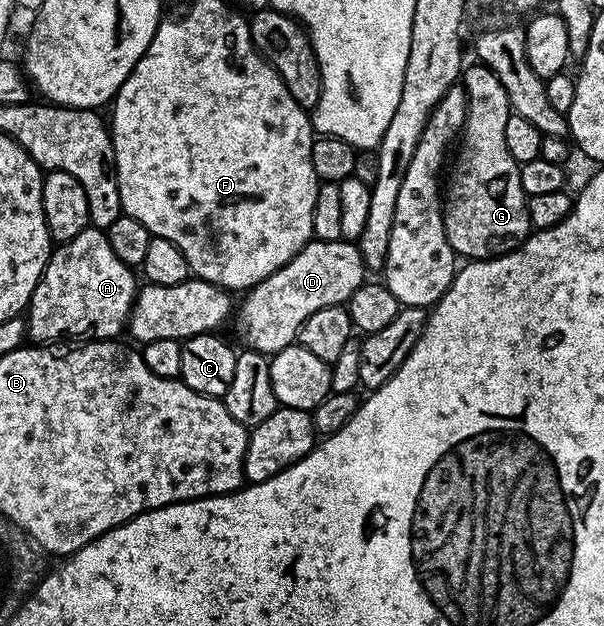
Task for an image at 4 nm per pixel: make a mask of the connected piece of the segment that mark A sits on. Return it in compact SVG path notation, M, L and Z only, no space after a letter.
M88 226L72 241L59 243L50 252L44 273L25 312L26 334L35 344L50 345L53 339L114 341L128 327L130 310L138 293L135 272L108 245L101 227Z

